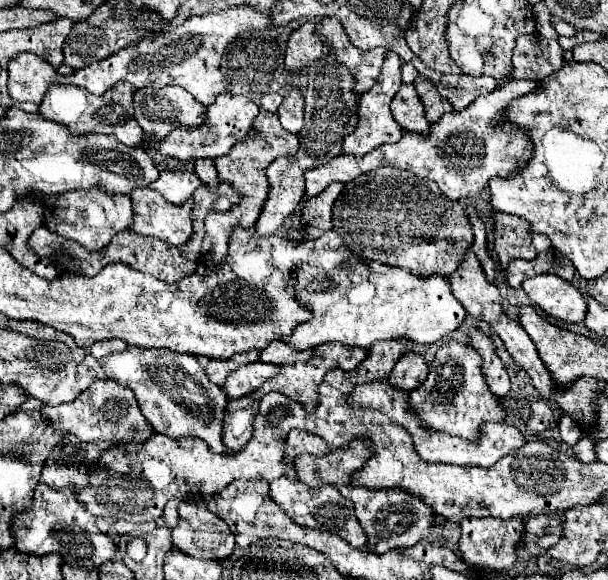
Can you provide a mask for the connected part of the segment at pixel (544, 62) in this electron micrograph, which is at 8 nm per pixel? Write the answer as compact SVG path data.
M541 34L519 36L517 46L513 50L513 72L499 84L507 80L521 78L521 80L543 80L551 76L555 70L563 66L561 48L555 40L547 40Z

